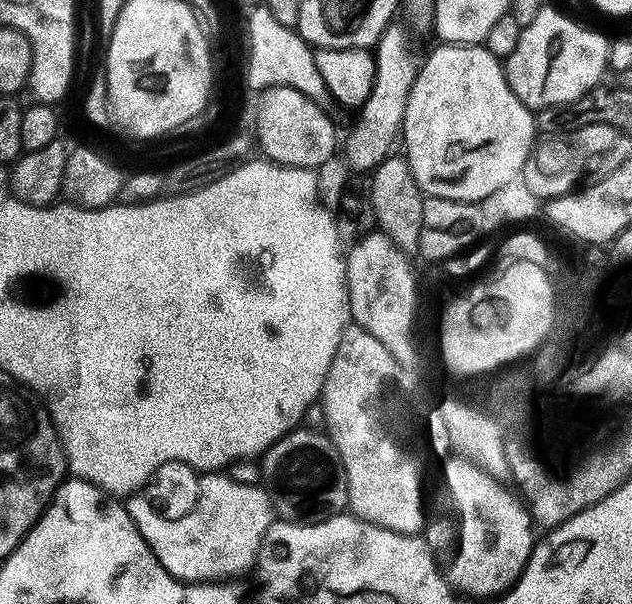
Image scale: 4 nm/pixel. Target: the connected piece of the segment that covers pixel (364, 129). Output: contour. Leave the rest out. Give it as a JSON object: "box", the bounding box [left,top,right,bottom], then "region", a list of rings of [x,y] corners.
{"box":[344,23,420,174],"region":[[[391,23],[379,39],[373,50],[376,63],[376,79],[372,83],[372,91],[360,110],[360,119],[346,145],[344,160],[351,170],[358,173],[373,174],[378,164],[391,156],[392,141],[396,141],[402,131],[404,107],[408,103],[408,95],[414,86],[414,76],[418,74],[420,65],[414,62],[414,49],[410,46],[410,37],[406,34],[405,24]]]}

